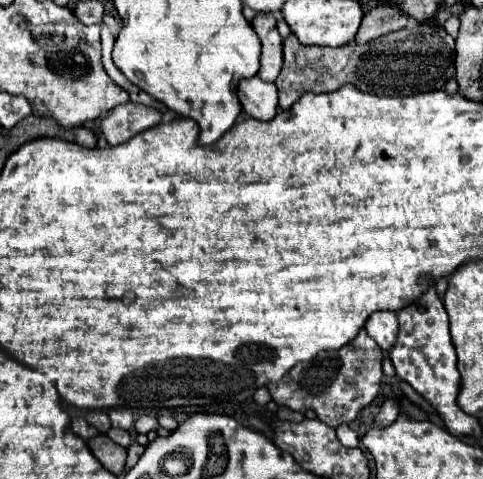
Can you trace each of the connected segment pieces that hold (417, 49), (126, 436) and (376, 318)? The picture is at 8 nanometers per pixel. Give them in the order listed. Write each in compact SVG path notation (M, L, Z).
M412 24L370 40L368 44L350 42L340 48L304 46L294 34L290 34L284 38L282 48L284 66L276 80L282 110L288 110L306 92L332 92L344 82L378 96L410 96L416 94L416 90L442 90L442 86L454 76L454 38L444 28L432 24Z
M110 428L108 432L108 438L110 440L114 440L118 446L122 446L122 448L128 448L130 444L132 444L132 434L128 432L128 430L122 430L122 428Z
M388 310L374 312L372 316L368 316L364 328L368 336L374 338L382 350L390 350L392 344L396 342L396 332L398 332L396 312L388 312Z

